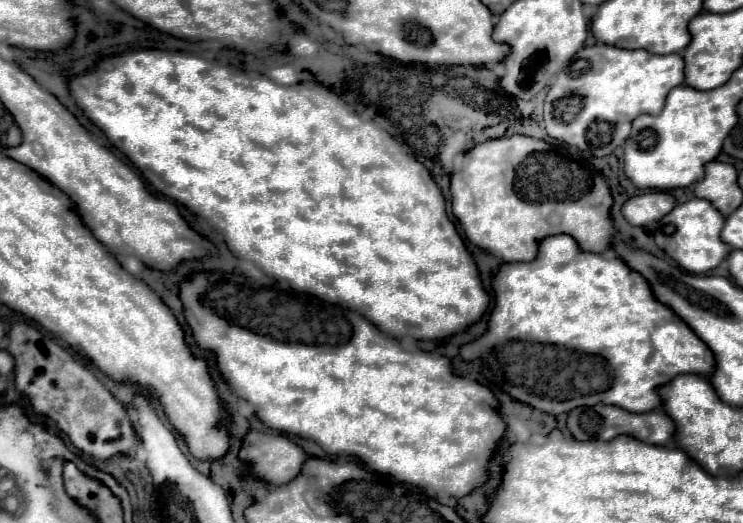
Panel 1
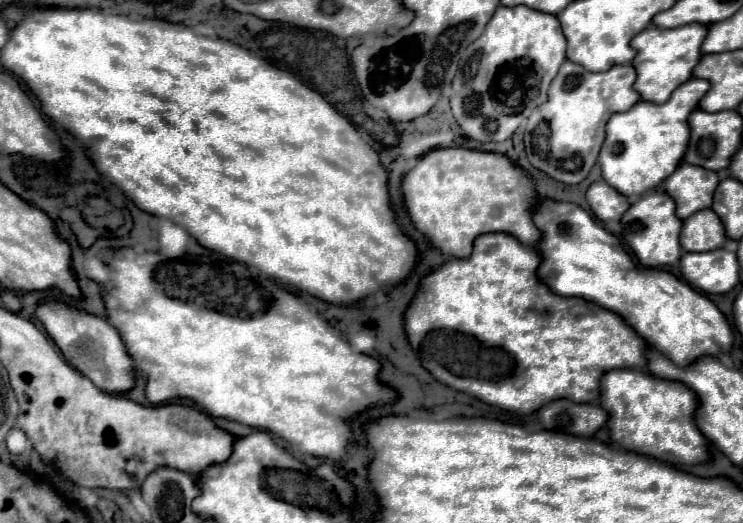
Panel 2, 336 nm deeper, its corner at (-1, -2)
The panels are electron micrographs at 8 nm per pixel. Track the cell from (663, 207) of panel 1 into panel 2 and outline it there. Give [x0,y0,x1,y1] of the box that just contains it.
[588,183,630,221]

